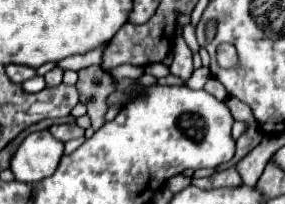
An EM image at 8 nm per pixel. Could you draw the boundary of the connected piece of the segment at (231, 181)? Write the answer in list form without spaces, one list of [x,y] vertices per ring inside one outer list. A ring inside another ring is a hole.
[[[229,166],[223,172],[215,172],[211,176],[211,184],[213,184],[213,188],[239,188],[243,184],[243,180],[237,174],[235,166]]]

